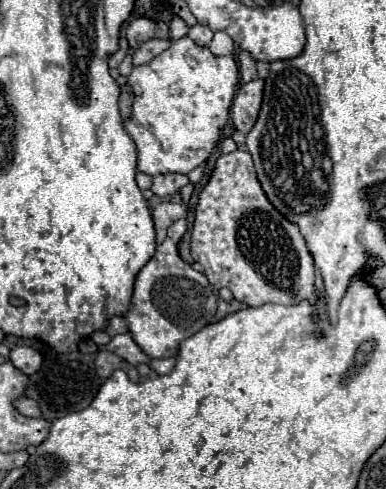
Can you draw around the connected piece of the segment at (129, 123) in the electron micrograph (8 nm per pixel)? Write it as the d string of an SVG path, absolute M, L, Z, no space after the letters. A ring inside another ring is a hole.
M189 37L173 41L169 49L157 55L151 63L133 67L129 75L129 85L135 93L133 113L125 121L125 129L137 145L137 169L147 175L159 173L183 173L187 175L195 167L203 165L207 157L213 153L223 127L229 121L229 109L239 87L239 69L235 59L217 57L209 51L209 47L195 45Z

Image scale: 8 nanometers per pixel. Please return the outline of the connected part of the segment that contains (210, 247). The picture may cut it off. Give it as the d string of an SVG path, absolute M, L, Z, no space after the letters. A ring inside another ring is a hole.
M237 149L217 159L209 183L203 187L199 203L195 207L195 223L191 231L191 255L197 263L205 267L205 275L215 289L229 287L233 297L249 307L265 303L293 305L303 299L309 301L317 299L315 265L307 249L307 243L299 233L299 227L285 219L267 199L257 179L253 159L247 151Z

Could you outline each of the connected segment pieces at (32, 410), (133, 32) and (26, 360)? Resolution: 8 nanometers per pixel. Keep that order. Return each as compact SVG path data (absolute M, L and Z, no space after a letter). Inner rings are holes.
M27 397L19 399L17 409L27 417L41 417L41 409L39 409L39 403L35 399L27 399Z
M139 17L139 19L129 21L125 37L127 37L129 45L133 49L137 49L139 45L143 45L145 41L149 41L149 39L155 37L155 21L151 21L147 17Z
M17 345L15 349L11 349L9 359L13 361L15 367L23 369L23 373L27 373L27 375L33 375L43 363L41 353L35 351L33 347L25 347L25 345Z

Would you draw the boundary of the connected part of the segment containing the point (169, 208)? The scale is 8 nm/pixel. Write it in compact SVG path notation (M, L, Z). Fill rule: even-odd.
M165 201L165 203L159 203L153 211L153 223L155 223L155 231L157 231L157 243L161 243L167 235L167 229L173 221L177 219L185 219L187 217L187 209L185 205L179 205L179 203L171 203L171 201Z

